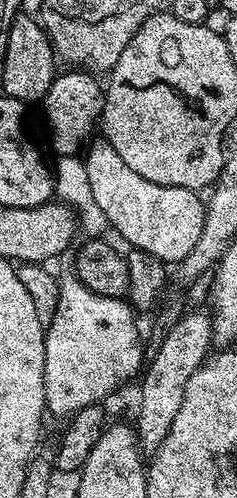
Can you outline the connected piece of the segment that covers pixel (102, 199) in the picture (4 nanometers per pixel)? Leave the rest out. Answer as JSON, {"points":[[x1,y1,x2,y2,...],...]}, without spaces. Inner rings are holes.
{"points":[[102,137,95,138,85,148,84,162,96,205,103,210,107,224,119,230,121,236,131,242,133,250,152,253,167,265,177,264,192,253,192,245,196,245,200,229,204,229,206,216,204,199,199,192,156,185,140,177,140,173,128,169,120,153]]}

